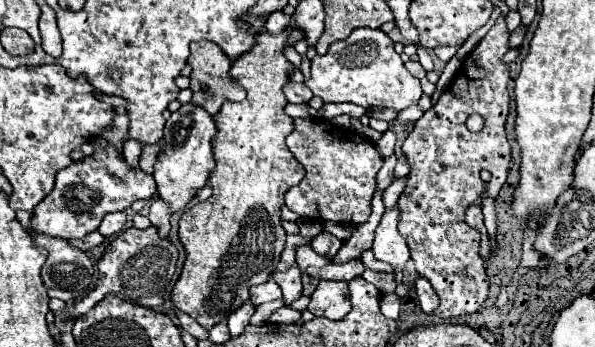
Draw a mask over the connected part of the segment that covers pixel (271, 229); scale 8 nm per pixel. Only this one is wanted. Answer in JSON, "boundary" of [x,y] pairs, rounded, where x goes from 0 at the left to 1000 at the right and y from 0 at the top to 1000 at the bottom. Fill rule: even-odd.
{"boundary":[[[482,81],[466,104],[439,92],[429,133],[392,179],[385,202],[388,231],[412,254],[415,282],[405,294],[382,288],[371,305],[361,340],[365,392],[358,398],[358,450],[365,478],[351,507],[358,559],[345,582],[331,582],[328,594],[314,599],[301,634],[301,692],[314,720],[314,749],[287,841],[287,876],[294,893],[304,893],[328,916],[345,951],[351,951],[365,928],[382,922],[388,899],[395,899],[405,876],[418,865],[418,836],[425,824],[452,807],[479,709],[482,674],[472,651],[476,565],[489,536],[499,536],[509,519],[513,484],[492,455],[479,415],[479,398],[492,380],[492,340],[476,323],[482,300],[476,242],[482,236],[482,213],[489,207],[489,179],[482,179],[472,150],[479,121],[496,127],[506,104],[509,98],[499,81]]]}

